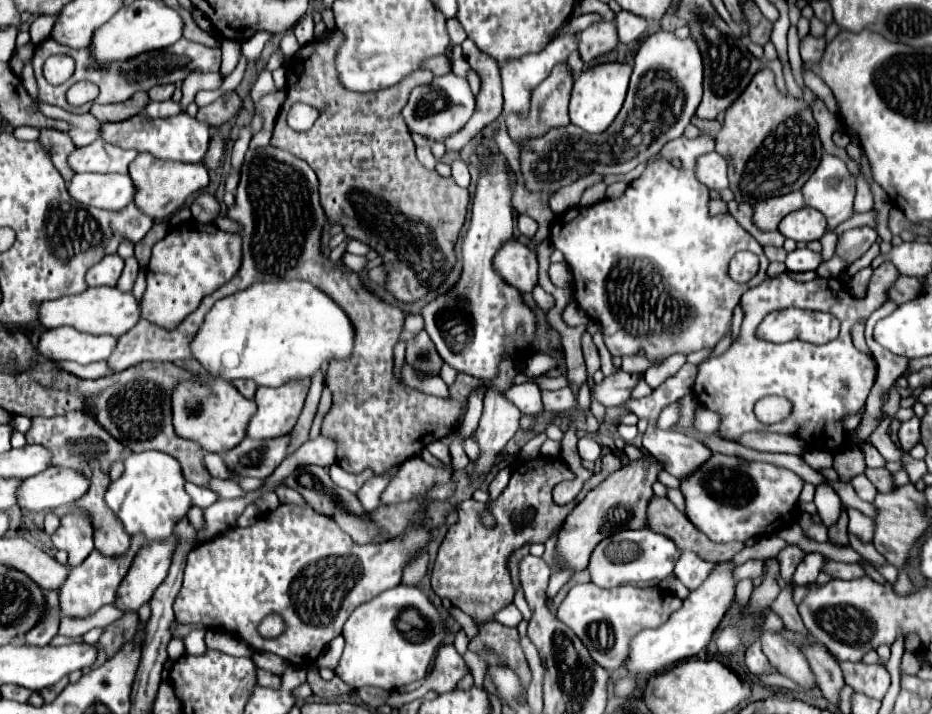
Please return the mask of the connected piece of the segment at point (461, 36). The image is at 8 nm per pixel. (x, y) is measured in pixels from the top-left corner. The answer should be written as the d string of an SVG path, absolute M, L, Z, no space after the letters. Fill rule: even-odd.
M455 17L447 19L447 33L449 33L453 45L461 45L465 41L465 37L467 37L465 31L463 31L463 27L461 27L461 23Z

